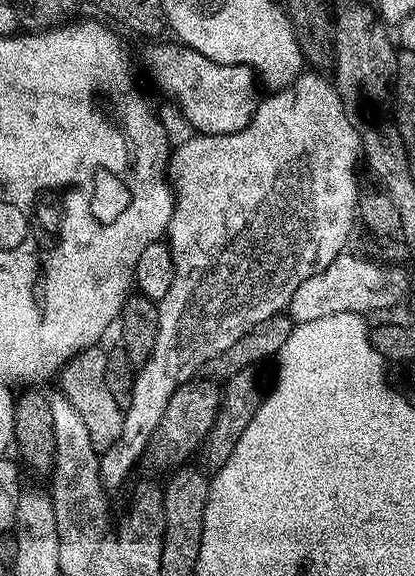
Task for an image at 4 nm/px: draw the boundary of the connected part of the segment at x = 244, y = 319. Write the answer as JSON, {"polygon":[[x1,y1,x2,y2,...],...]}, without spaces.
{"polygon":[[306,72,299,77,298,81,293,86,289,87,288,92,274,92,269,96,263,97,258,103,256,112,252,116,252,120,244,128,240,128,240,132,235,134,200,134,195,133,192,140,188,140,188,144,180,144,173,147,170,160,168,163,168,177,170,185,174,192,174,211,172,212,172,220,170,227,167,228,164,235,165,241,168,243,170,251,172,252,172,264,174,265,174,275,172,276,172,288,168,288,168,292,164,297,157,299,158,303,158,331,156,332,156,344,152,348,152,352,148,356,148,360,142,366,137,367,134,375,134,387,131,390,131,404,128,405,124,411,122,419,124,420,124,428,120,432,120,440,116,440,116,444,112,444,112,448,101,451,98,460,98,471,102,477,103,483,110,484,110,482,122,482,134,470,134,465,139,461,143,461,147,446,150,445,152,436,156,432,156,428,160,424,160,416,164,416,164,408,168,408,168,400,172,400,172,394,176,392,176,388,180,388,185,382,191,381,205,367,208,360,212,360,212,356,216,356,220,352,224,352,224,348,232,348,232,344,236,344,236,340,240,340,240,336,244,336,252,328,256,328,256,324,260,324,264,320,268,320,274,314,281,314,289,307,290,298,296,292,296,288,300,288,300,284,304,284,304,280,308,280,308,276,318,273,319,270,328,268,328,264,332,264,332,260,336,260,336,256,343,253,347,249,346,241,350,238,350,232,356,227,356,207,358,204,358,191,360,189,360,181,358,182,358,162,360,166,360,159,362,155,361,136,358,134,353,124,349,122,348,116,345,115,345,110,342,107,341,96,337,85,329,77,325,78,325,73,322,72]]}

